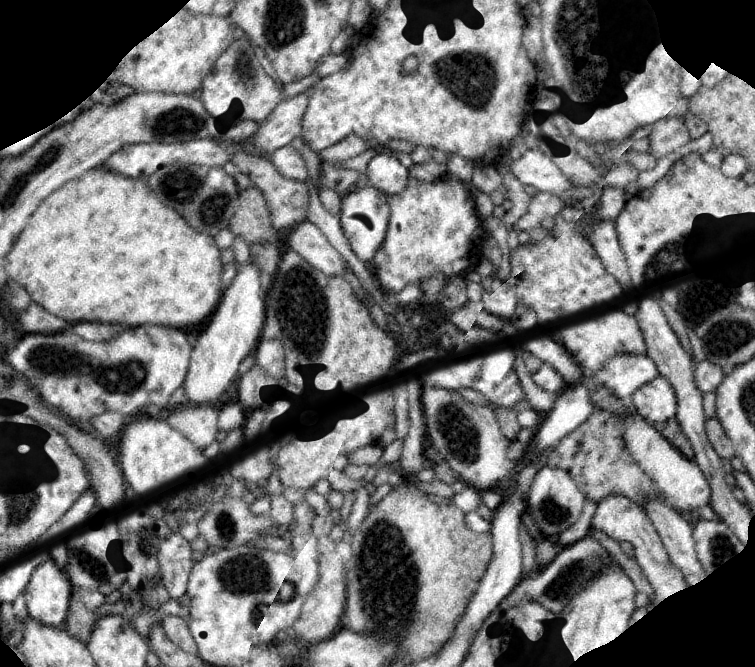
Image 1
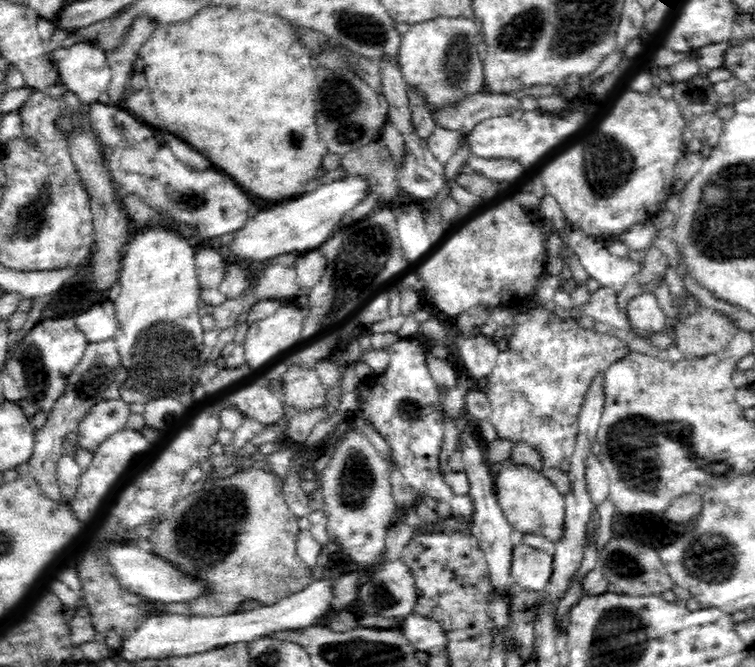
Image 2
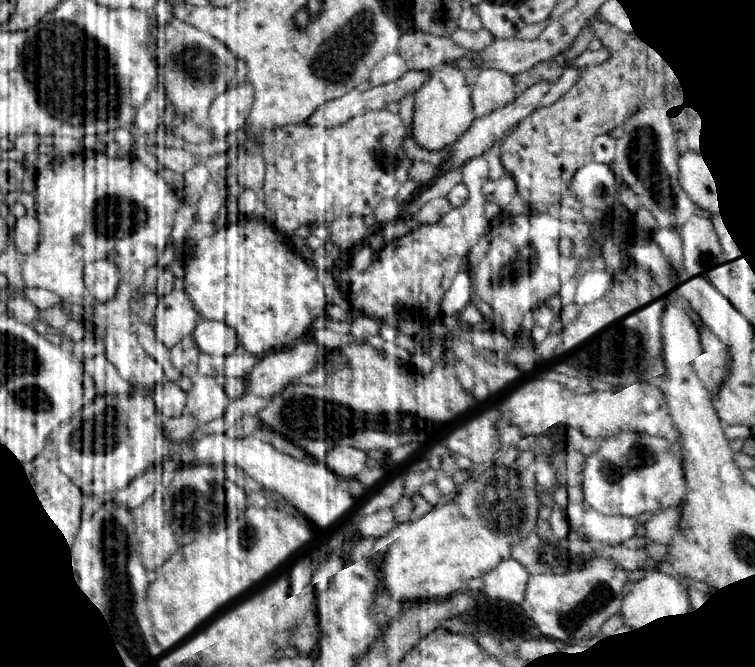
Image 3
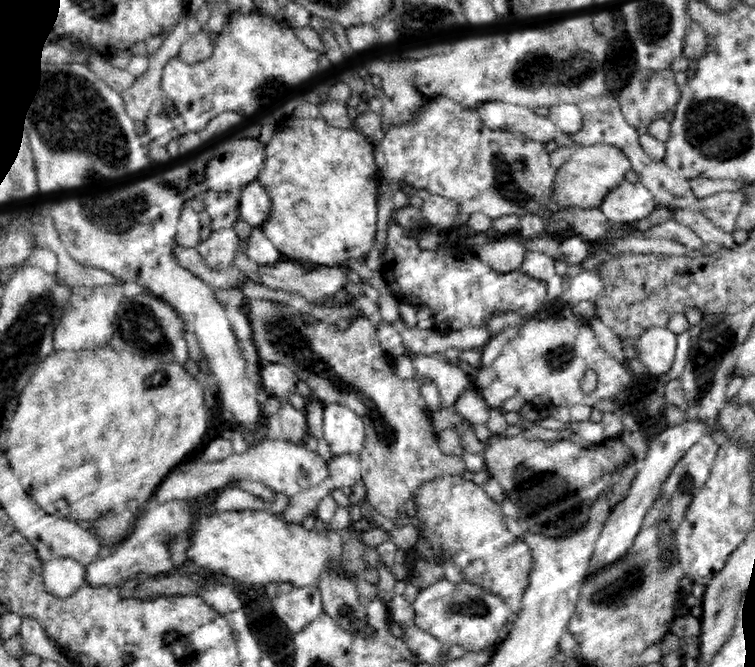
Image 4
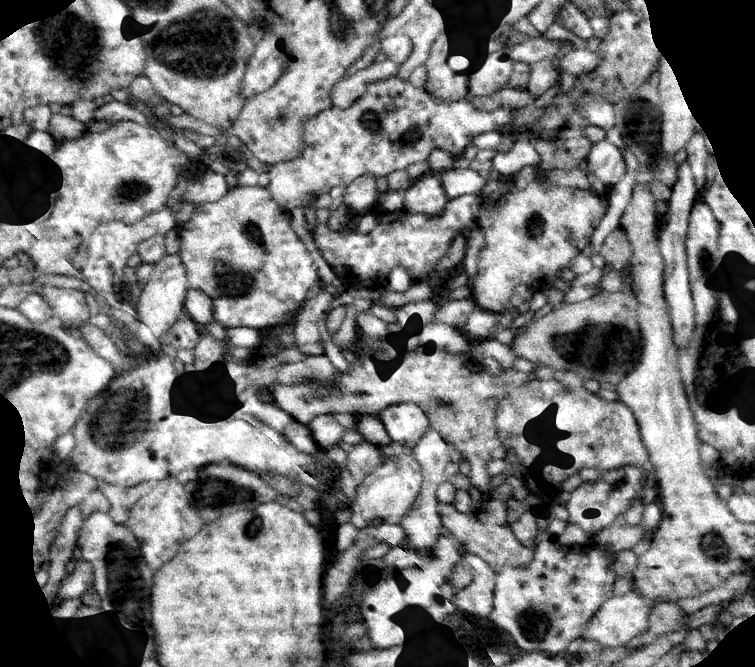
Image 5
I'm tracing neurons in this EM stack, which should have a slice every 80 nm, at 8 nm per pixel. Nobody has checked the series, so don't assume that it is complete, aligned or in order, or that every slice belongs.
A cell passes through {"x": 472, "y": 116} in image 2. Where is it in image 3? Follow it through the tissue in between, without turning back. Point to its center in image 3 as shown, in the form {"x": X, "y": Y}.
{"x": 108, "y": 380}

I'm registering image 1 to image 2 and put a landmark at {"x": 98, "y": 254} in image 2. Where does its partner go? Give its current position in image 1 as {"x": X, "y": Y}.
{"x": 92, "y": 474}

